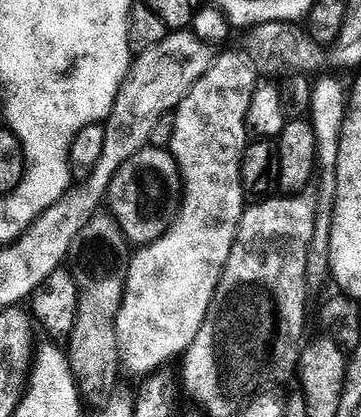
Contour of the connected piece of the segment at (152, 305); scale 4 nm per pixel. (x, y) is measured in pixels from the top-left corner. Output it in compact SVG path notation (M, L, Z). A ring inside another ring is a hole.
M228 52L201 71L186 98L175 109L170 151L178 162L180 176L184 180L184 202L168 233L158 242L143 245L133 255L128 266L124 301L116 319L120 363L137 378L144 378L169 365L174 356L183 357L194 338L198 338L203 320L210 310L211 300L222 278L223 268L234 246L235 232L246 207L240 167L244 149L250 143L248 111L257 83L258 73L247 55Z

